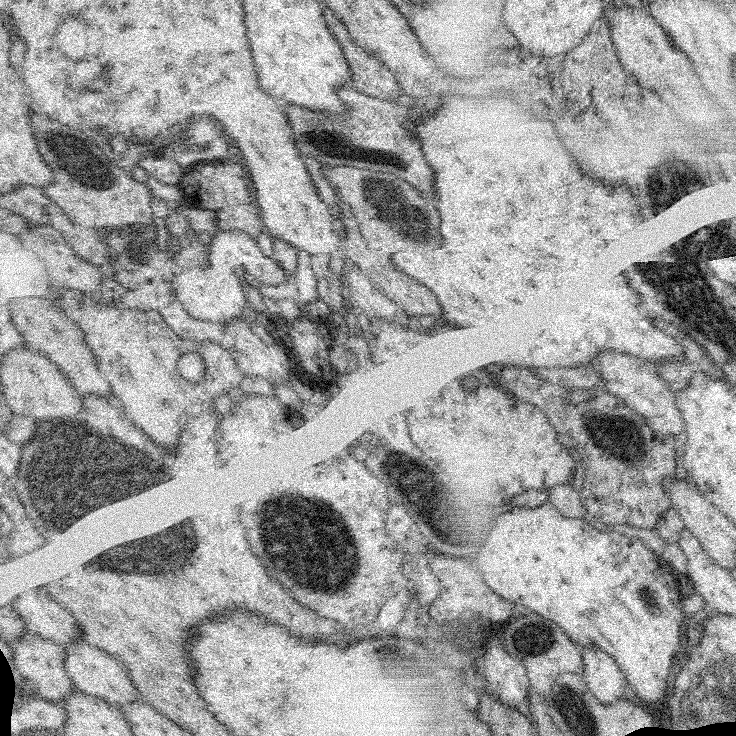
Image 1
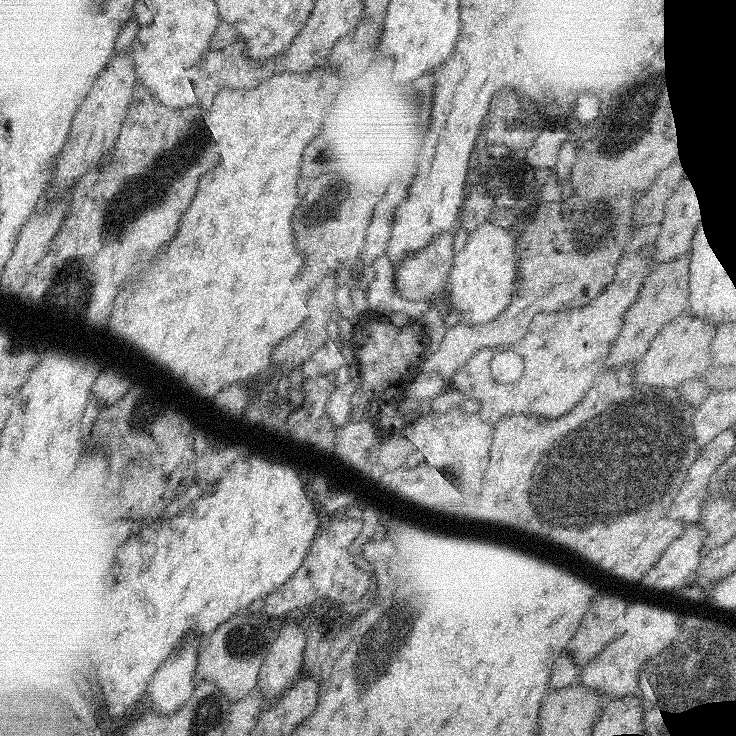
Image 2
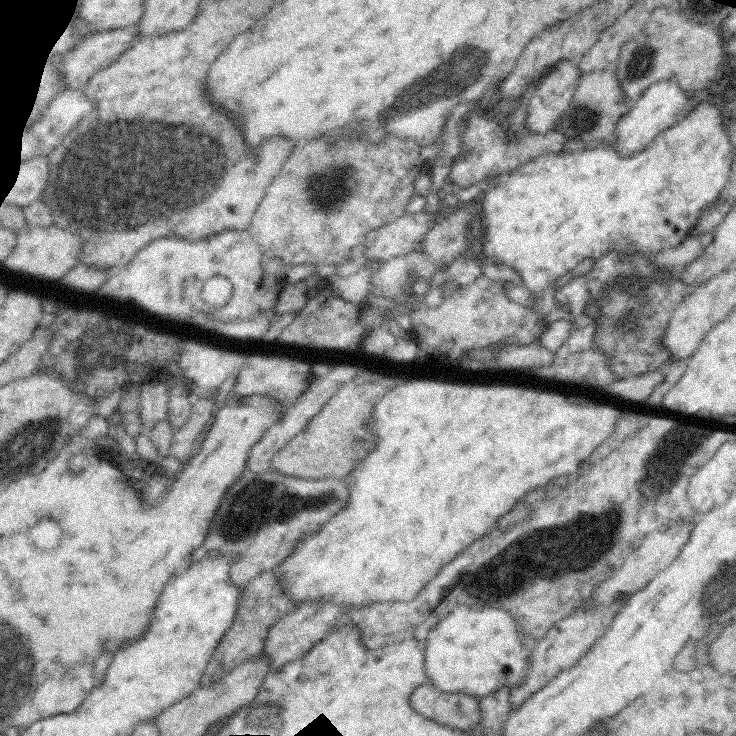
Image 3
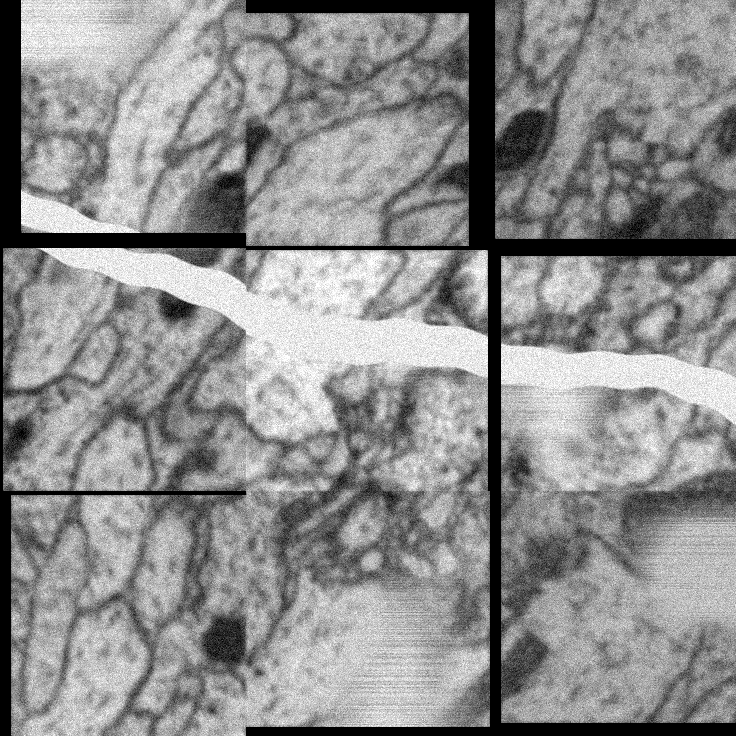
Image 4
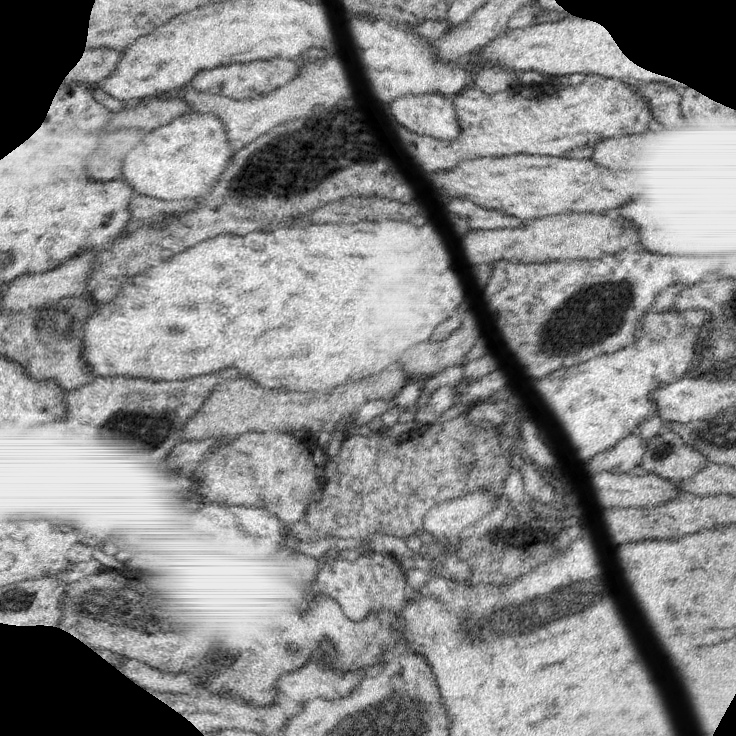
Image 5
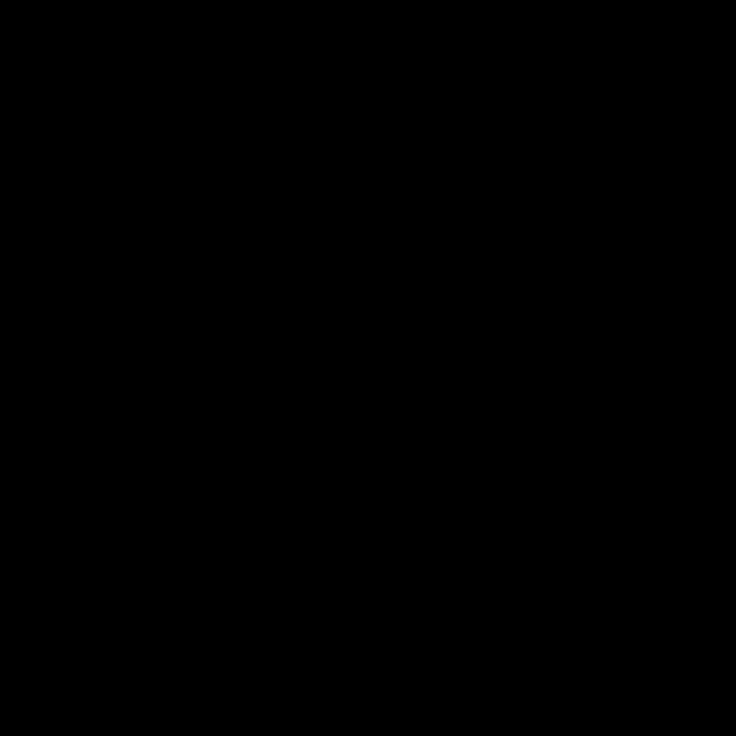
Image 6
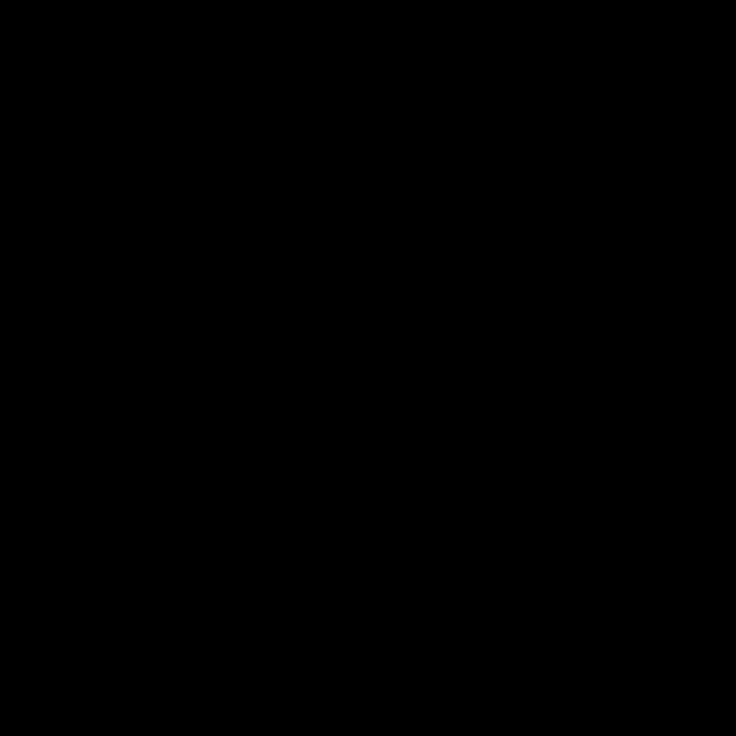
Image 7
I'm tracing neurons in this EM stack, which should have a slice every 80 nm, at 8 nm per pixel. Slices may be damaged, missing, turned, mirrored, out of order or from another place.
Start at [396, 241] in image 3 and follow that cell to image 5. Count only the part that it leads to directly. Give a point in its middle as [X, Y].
[450, 518]

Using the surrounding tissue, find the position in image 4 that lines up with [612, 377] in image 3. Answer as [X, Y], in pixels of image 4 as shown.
[213, 511]

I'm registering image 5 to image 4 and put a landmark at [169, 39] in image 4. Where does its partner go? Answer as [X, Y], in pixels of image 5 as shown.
[211, 14]

